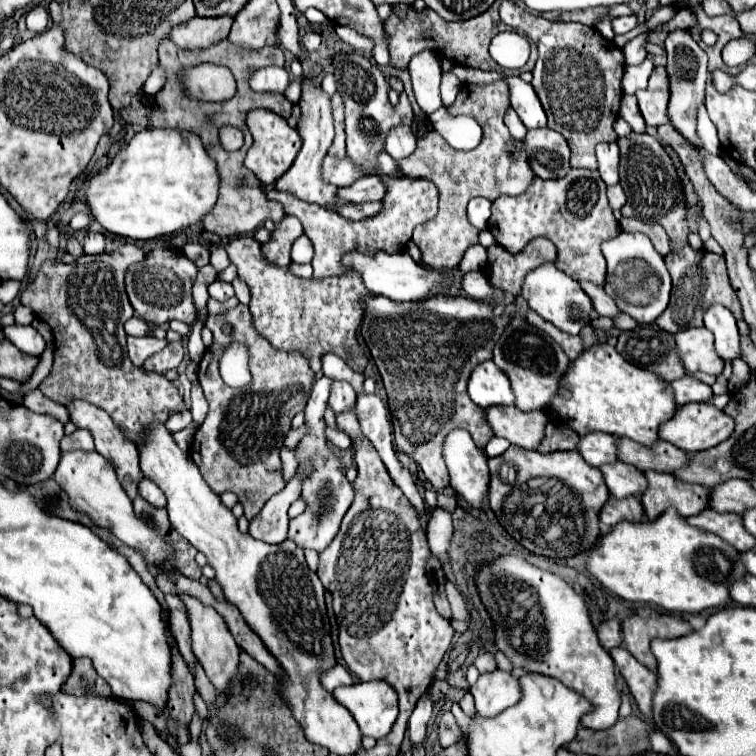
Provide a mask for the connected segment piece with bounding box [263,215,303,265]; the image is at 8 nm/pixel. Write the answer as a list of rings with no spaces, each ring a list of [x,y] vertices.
[[[285,215],[283,221],[275,225],[271,241],[263,245],[265,259],[275,265],[289,265],[291,263],[291,245],[299,235],[303,235],[303,227],[301,227],[299,219]]]

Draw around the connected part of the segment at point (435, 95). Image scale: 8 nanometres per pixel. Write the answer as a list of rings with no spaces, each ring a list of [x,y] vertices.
[[[433,51],[417,53],[409,63],[409,75],[413,81],[415,99],[427,115],[437,111],[439,107],[443,107],[443,101],[439,95],[441,67],[439,67],[437,55]]]

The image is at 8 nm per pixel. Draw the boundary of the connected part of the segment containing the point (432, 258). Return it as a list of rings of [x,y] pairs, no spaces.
[[[503,81],[485,87],[467,85],[459,91],[455,103],[447,111],[453,117],[469,115],[477,119],[483,129],[483,139],[479,147],[475,147],[473,151],[451,149],[451,145],[435,129],[431,129],[417,141],[415,153],[411,153],[407,159],[397,161],[401,175],[425,177],[433,181],[441,193],[439,213],[413,231],[413,241],[421,249],[423,261],[433,269],[455,267],[467,247],[475,243],[475,227],[467,221],[465,213],[471,197],[483,195],[487,199],[497,199],[499,195],[519,195],[537,179],[535,171],[531,171],[531,165],[527,165],[527,151],[523,151],[523,141],[513,139],[503,123],[507,107],[509,91]]]

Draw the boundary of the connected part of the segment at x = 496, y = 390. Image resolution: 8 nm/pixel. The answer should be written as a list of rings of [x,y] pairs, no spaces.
[[[483,361],[473,369],[467,391],[469,391],[471,401],[483,409],[491,405],[511,405],[513,403],[509,379],[505,377],[501,369],[495,367],[493,361]]]

